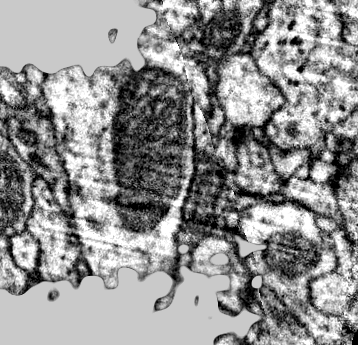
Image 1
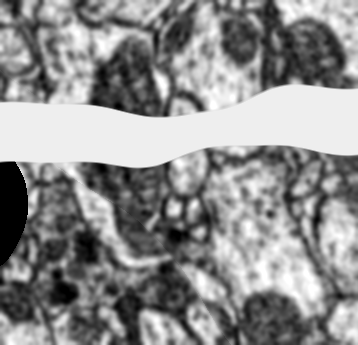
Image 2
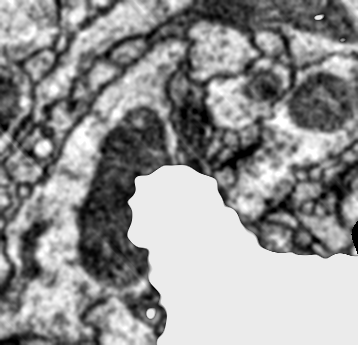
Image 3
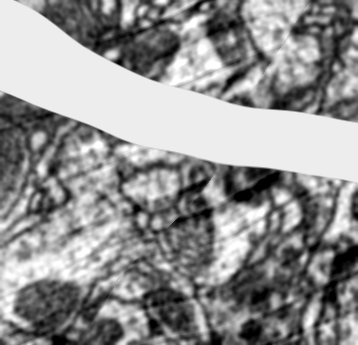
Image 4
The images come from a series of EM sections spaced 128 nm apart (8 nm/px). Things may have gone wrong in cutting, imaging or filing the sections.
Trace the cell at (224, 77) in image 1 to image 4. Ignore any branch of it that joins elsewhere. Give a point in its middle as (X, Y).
(191, 62)

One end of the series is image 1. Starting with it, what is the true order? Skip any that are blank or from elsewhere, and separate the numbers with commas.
1, 3, 2, 4

